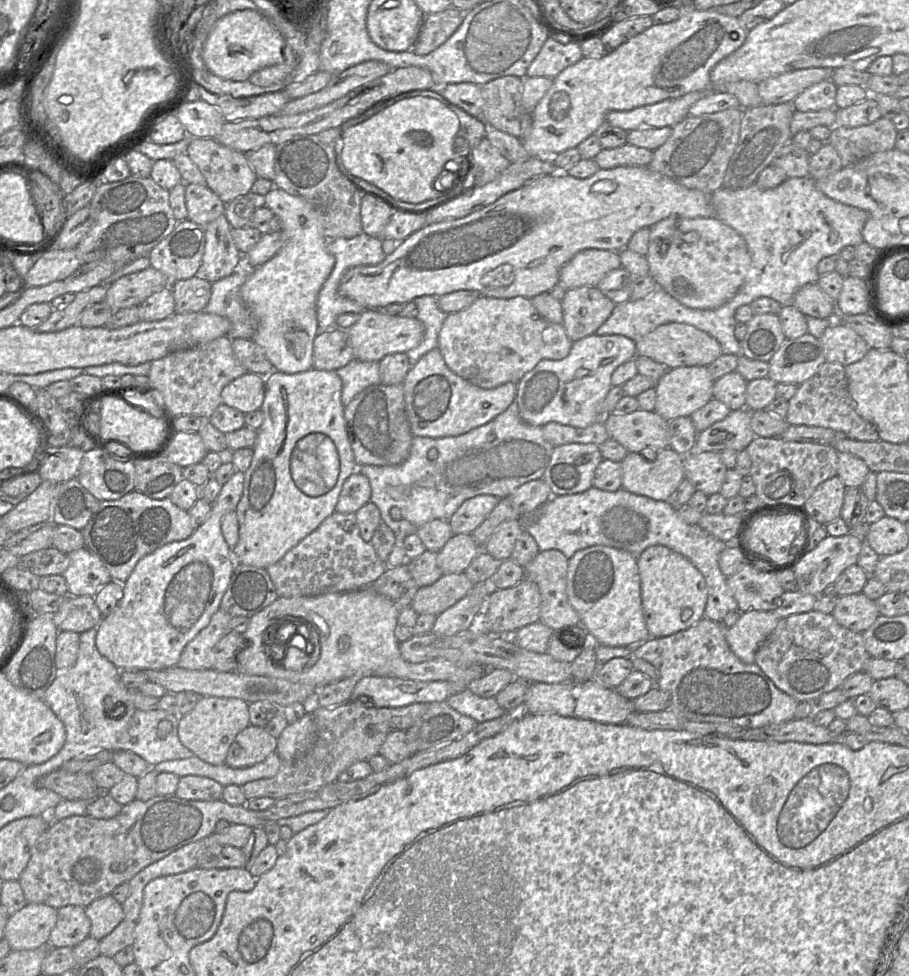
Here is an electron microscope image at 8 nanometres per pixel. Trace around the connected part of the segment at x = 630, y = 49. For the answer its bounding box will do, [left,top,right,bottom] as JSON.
[522,8,762,157]

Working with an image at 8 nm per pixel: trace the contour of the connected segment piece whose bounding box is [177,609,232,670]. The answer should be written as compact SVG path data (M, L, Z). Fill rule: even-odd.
M218 609L209 624L202 629L183 649L177 666L187 670L213 669L215 645L227 635L232 616Z

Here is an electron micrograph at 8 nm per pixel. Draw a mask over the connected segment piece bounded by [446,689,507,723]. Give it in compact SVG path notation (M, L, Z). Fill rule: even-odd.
M465 689L450 696L446 703L457 712L469 716L477 723L499 718L507 711L498 705L494 697L484 698Z

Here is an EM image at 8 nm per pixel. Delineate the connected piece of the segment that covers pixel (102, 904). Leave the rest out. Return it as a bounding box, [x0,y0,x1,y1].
[85,894,123,940]

